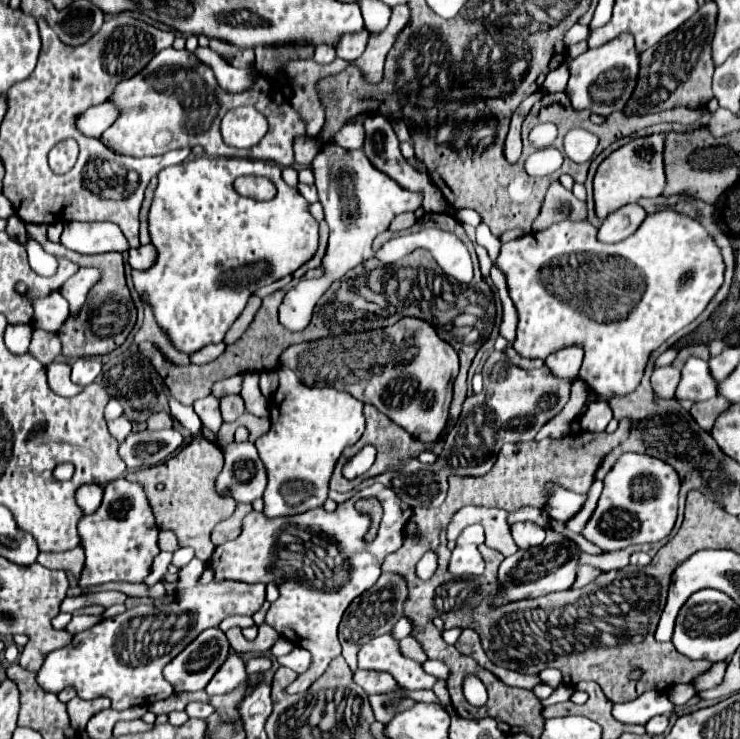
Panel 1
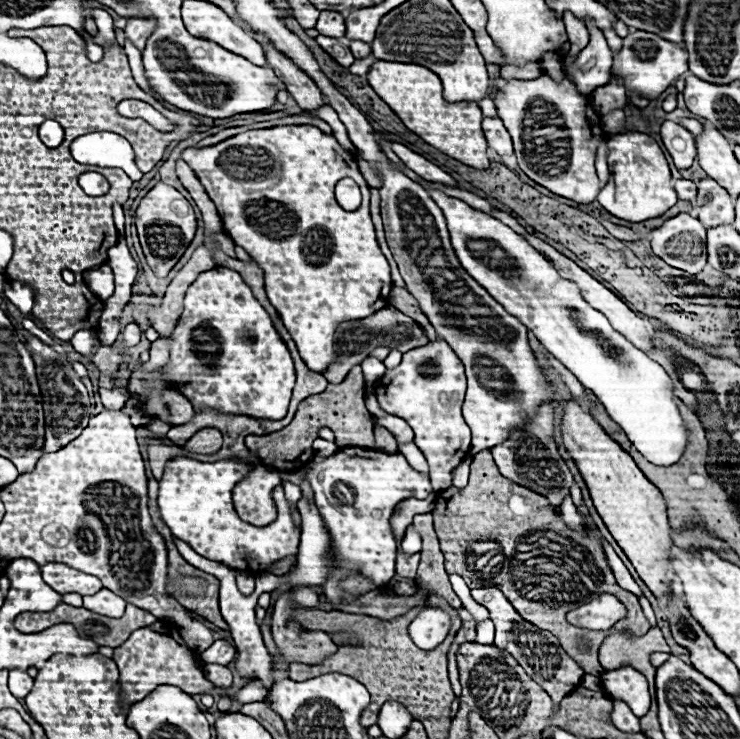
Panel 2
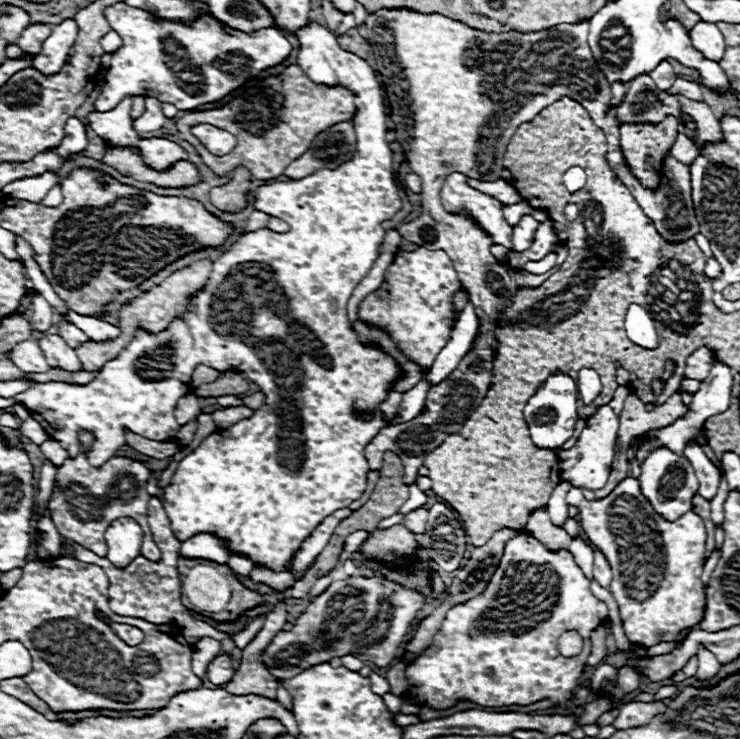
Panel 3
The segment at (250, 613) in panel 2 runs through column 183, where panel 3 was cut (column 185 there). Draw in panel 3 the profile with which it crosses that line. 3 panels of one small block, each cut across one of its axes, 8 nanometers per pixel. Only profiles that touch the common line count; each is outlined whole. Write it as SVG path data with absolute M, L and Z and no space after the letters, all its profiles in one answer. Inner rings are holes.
M196 534L196 536L188 538L186 542L182 542L180 554L186 558L214 560L218 564L224 564L230 558L230 550L228 550L226 540L218 538L214 534Z

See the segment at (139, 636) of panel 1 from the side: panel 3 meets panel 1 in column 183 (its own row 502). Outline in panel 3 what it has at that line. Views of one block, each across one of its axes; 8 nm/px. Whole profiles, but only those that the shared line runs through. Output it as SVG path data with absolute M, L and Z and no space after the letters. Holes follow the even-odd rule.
M632 476L624 478L624 482L620 482L620 484L608 494L608 498L602 498L602 500L586 500L579 489L580 488L572 486L568 492L568 496L566 496L566 502L572 504L572 506L578 506L578 510L580 510L580 524L582 524L582 530L584 530L586 538L594 544L594 548L598 548L598 550L604 552L604 556L608 558L608 562L610 562L610 566L612 566L610 592L612 592L612 596L616 598L616 602L618 602L618 606L620 606L620 618L622 618L622 628L624 628L626 638L628 638L630 642L642 646L642 648L650 648L650 646L660 644L660 642L672 642L682 630L696 626L696 624L702 620L702 614L704 614L704 608L706 608L706 592L704 592L704 584L702 584L702 570L704 570L704 564L706 564L706 528L704 528L702 518L700 518L696 512L692 512L692 510L686 512L686 514L682 514L682 516L680 516L678 520L674 520L674 522L668 522L666 518L660 518L660 516L652 510L652 504L642 496L638 478L632 478Z

